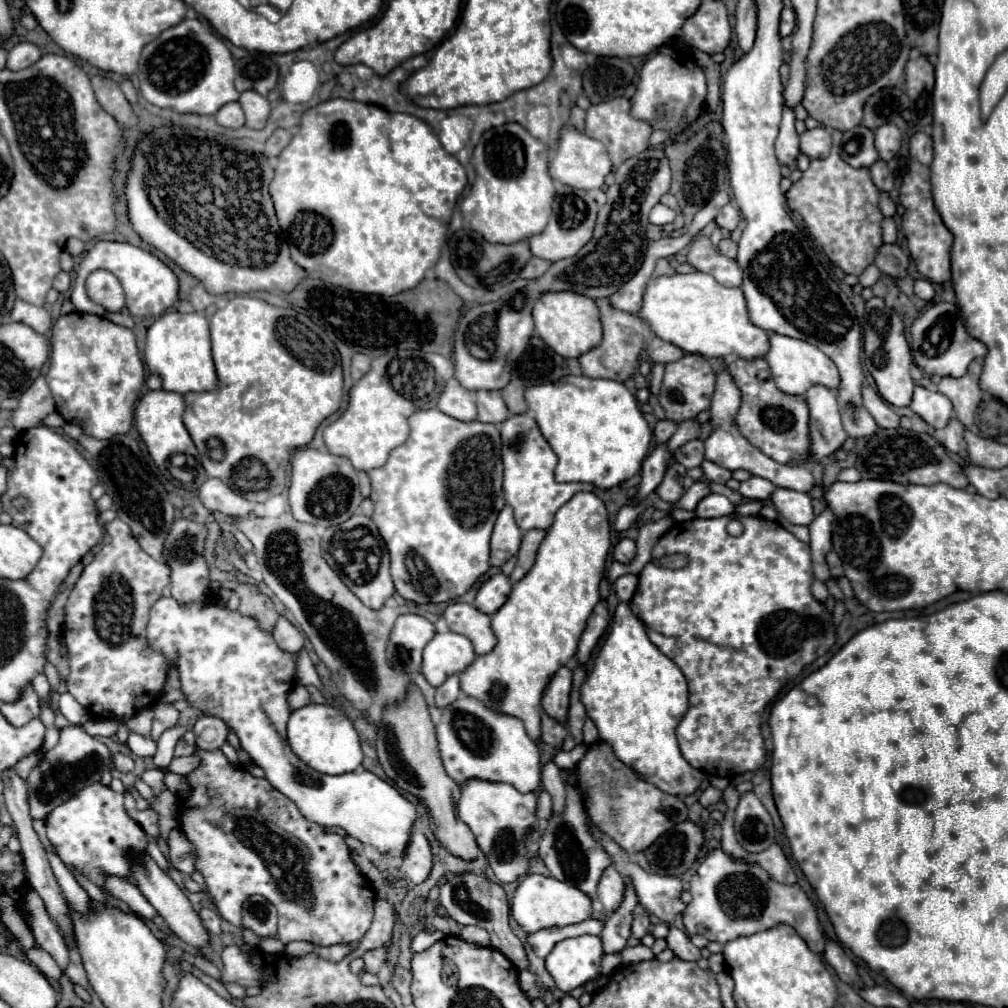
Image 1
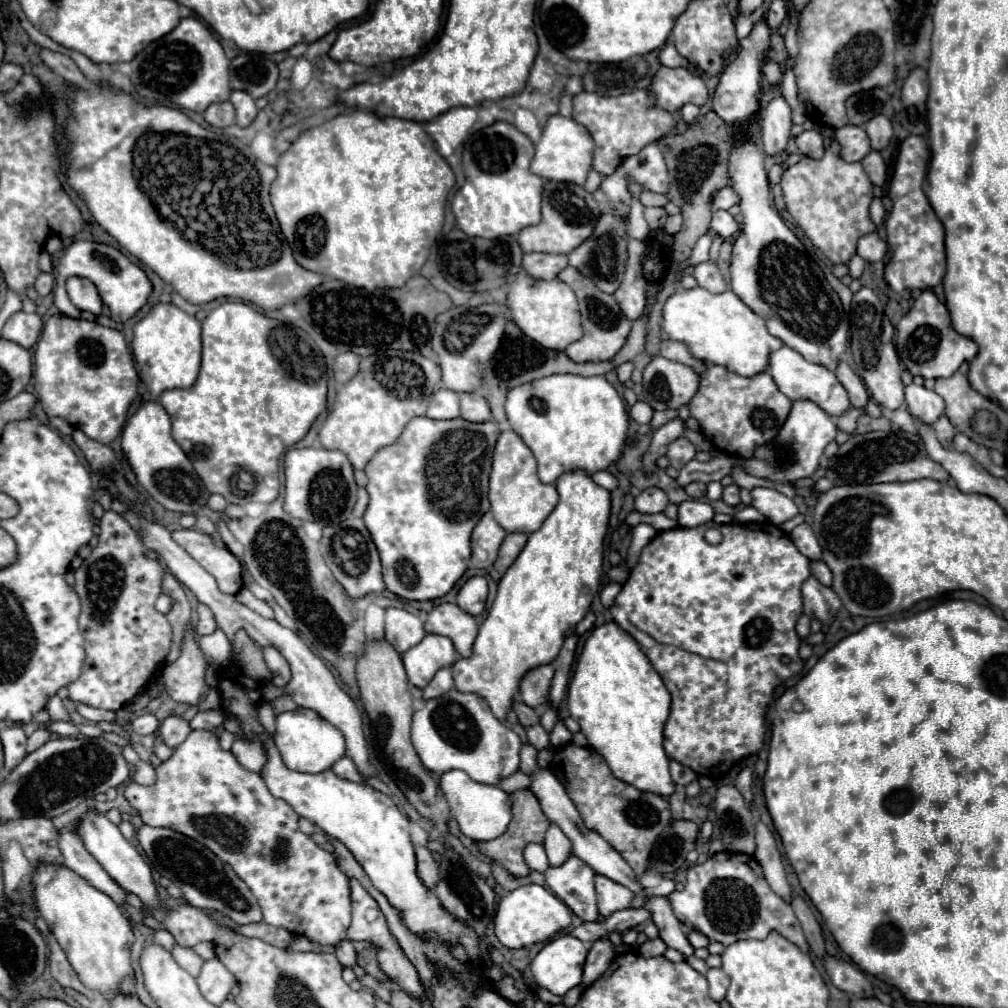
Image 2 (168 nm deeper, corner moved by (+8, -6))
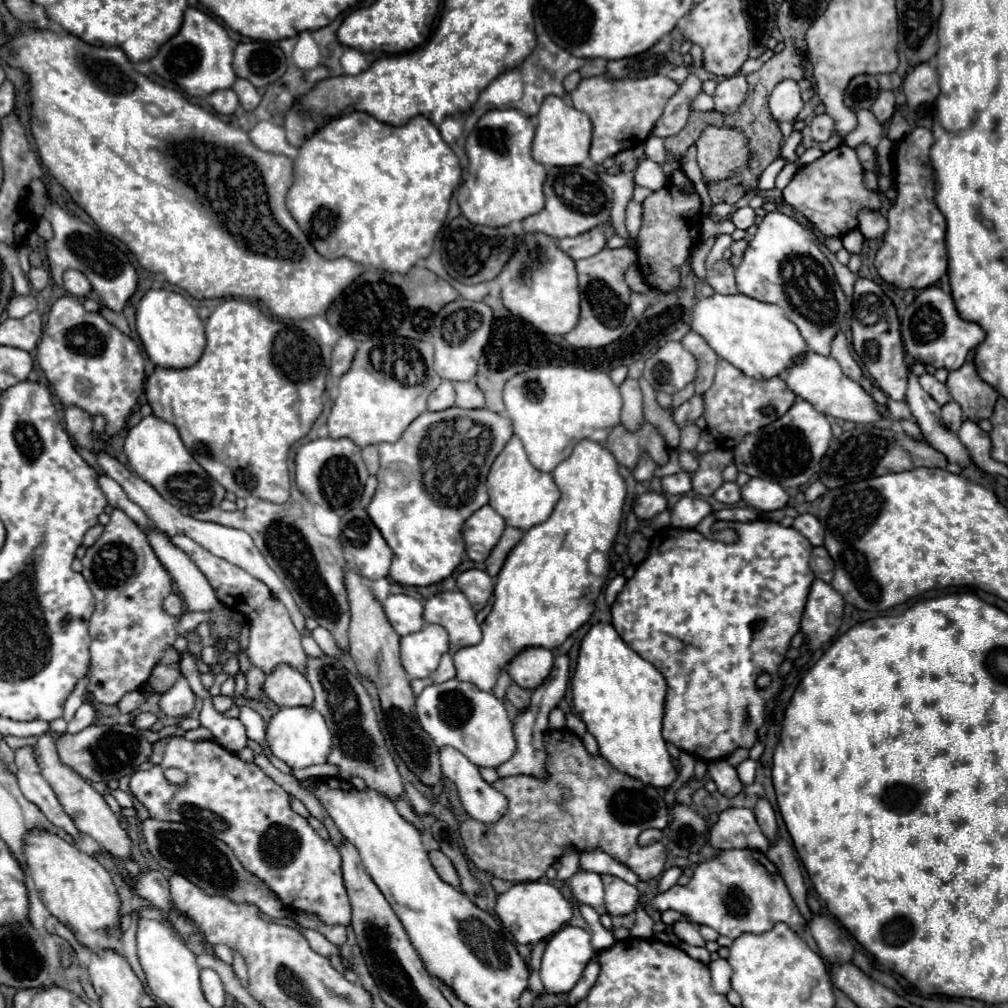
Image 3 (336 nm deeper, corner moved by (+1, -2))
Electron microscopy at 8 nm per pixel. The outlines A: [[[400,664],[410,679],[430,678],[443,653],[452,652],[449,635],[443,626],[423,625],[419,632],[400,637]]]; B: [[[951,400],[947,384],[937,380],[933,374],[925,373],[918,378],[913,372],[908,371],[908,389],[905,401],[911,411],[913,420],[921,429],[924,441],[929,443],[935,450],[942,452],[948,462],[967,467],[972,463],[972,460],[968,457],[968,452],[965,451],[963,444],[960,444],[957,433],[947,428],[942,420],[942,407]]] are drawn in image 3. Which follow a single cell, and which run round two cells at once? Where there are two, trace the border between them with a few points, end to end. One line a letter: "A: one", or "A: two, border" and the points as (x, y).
A: one
B: two, border (918, 378), (920, 385), (942, 406)

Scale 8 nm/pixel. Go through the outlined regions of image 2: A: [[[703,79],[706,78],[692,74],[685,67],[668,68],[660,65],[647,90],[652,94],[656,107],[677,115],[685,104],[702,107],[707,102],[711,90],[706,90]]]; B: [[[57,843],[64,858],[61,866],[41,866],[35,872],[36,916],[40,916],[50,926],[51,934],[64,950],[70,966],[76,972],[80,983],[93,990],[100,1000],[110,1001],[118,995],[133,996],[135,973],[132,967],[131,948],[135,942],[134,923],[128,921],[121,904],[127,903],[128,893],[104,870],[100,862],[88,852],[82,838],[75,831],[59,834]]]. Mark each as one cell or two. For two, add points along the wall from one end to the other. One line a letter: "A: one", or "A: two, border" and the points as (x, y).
A: one
B: two, border (62, 865), (69, 867), (94, 887), (109, 895), (119, 905)

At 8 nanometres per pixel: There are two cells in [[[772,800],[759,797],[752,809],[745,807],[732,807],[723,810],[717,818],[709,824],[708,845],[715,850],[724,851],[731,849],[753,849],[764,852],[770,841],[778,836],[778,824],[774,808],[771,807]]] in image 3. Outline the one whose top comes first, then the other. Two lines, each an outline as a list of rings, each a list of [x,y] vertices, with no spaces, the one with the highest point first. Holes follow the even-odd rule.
[[[759,797],[755,803],[755,807],[752,809],[759,828],[761,828],[767,839],[773,841],[778,836],[778,824],[775,819],[776,814],[774,808],[770,804],[771,801],[766,797]]]
[[[732,807],[723,810],[709,824],[708,845],[715,850],[753,849],[764,852],[770,840],[759,828],[753,809]]]

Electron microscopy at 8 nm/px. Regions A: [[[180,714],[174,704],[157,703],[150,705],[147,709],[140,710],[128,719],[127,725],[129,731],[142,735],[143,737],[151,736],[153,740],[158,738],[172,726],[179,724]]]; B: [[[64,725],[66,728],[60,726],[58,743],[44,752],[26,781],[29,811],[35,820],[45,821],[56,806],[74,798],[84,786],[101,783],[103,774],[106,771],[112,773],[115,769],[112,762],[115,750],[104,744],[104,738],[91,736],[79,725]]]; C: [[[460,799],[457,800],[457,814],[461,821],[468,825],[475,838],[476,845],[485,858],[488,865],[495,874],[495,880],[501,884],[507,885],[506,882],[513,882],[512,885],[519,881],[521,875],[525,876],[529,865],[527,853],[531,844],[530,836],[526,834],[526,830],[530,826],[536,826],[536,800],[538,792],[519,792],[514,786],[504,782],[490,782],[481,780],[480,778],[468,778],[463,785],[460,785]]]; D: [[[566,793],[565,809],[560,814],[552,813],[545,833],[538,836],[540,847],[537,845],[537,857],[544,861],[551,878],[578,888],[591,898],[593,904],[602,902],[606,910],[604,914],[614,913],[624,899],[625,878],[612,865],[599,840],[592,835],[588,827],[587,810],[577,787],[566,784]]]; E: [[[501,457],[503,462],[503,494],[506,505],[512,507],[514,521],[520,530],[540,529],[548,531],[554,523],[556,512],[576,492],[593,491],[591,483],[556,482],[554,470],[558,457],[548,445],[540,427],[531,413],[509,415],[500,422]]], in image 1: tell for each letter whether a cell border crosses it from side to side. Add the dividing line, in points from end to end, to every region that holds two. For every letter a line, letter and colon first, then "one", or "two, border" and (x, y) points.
A: two, border (154, 706), (152, 721), (150, 735)
B: one
C: one
D: two, border (611, 865), (603, 871), (597, 883), (598, 901)
E: one

